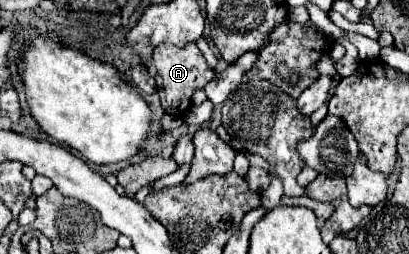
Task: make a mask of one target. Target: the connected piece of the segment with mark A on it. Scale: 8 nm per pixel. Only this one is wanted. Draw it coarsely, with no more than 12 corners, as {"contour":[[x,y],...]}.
{"contour":[[162,43],[152,75],[166,113],[182,117],[214,79],[202,51]]}

